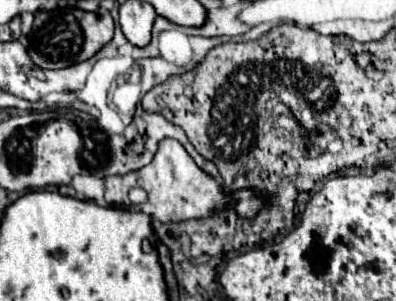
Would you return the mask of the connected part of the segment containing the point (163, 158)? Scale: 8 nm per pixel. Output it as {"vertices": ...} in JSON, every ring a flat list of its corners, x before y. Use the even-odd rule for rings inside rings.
{"vertices":[[165,138,161,140,161,146,149,166,137,172,129,172,125,176,105,178,105,200,123,204,125,208,141,210,143,214,151,216,151,220,181,222,189,218,211,216,215,210,223,208,231,198,221,192,221,186,215,178,207,176,203,170,197,168,193,158,185,152,185,148,177,140],[133,188,143,188,147,192,147,202,143,204,129,202,129,190]]}

